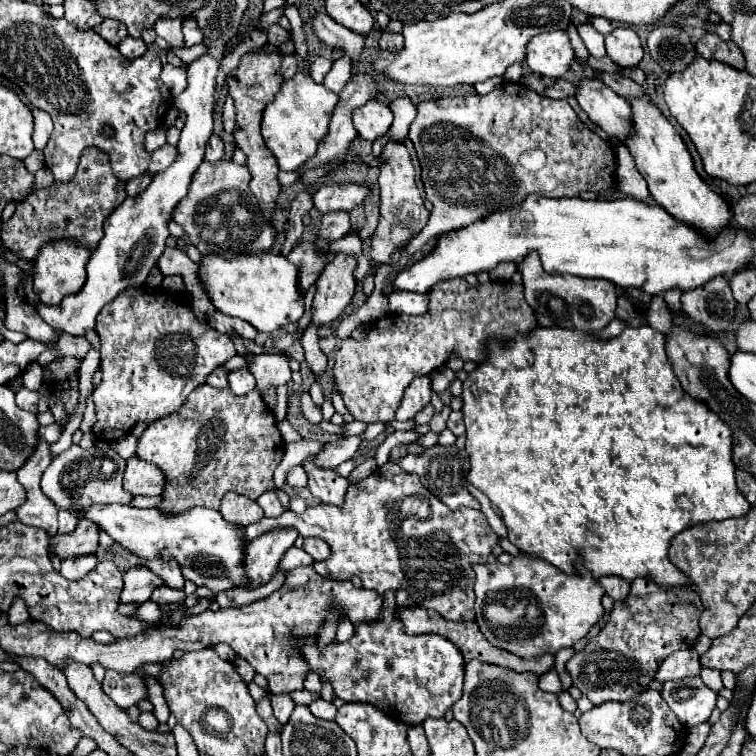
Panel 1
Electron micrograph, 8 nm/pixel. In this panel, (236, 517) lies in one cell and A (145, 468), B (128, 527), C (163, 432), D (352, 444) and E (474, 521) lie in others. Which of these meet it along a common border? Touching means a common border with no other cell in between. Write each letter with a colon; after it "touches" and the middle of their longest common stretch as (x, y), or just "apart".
A: apart
B: touches (229, 521)
C: touches (236, 493)
D: apart
E: touches (254, 522)

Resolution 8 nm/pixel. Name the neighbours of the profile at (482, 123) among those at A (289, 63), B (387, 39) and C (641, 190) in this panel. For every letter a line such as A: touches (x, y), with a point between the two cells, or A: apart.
A: apart
B: apart
C: touches (616, 166)

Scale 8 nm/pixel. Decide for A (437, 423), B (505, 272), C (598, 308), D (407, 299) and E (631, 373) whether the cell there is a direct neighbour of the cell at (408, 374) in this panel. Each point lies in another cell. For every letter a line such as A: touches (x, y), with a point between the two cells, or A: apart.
A: apart
B: touches (499, 280)
C: touches (525, 299)
D: touches (415, 314)
E: touches (503, 340)

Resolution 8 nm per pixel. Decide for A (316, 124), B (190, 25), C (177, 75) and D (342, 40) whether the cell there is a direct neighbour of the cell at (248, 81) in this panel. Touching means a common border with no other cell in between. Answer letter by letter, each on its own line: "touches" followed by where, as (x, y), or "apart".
A: touches (260, 128)
B: apart
C: apart
D: apart

